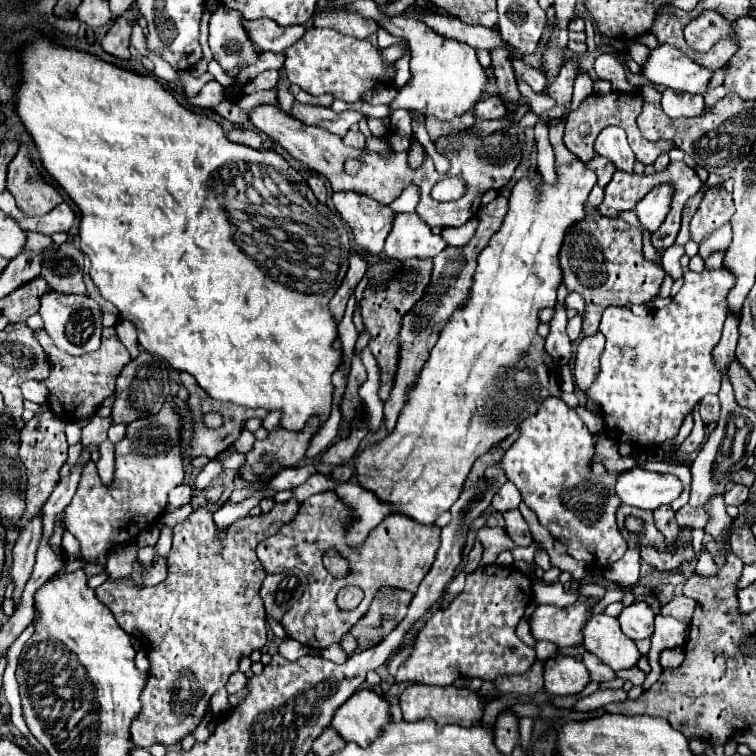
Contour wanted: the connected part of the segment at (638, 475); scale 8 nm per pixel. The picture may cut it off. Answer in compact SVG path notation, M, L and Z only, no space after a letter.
M644 468L622 472L616 480L618 498L624 504L644 510L656 510L658 506L672 504L682 490L684 486L678 476L650 472Z

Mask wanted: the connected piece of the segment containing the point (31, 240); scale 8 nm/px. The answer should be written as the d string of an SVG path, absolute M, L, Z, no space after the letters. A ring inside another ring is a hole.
M28 232L28 242L26 242L26 250L42 250L46 248L50 242L50 236L46 234L38 234L38 232Z

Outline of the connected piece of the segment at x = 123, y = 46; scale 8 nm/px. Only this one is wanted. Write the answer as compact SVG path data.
M132 12L122 14L120 18L116 18L116 22L112 24L112 28L108 30L108 34L100 40L100 46L104 52L120 58L120 60L132 60L130 54L130 32L132 32Z

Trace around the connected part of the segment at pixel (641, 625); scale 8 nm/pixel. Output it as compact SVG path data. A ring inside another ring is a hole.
M634 602L626 606L618 618L622 632L632 640L644 640L654 634L654 610L646 602Z

